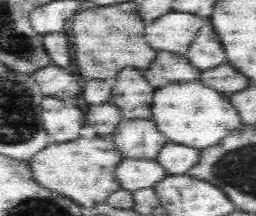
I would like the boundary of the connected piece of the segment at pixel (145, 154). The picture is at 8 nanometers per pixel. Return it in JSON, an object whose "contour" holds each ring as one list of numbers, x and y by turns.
{"contour":[[121,119,110,139,122,158,151,161,169,141,151,119]]}

